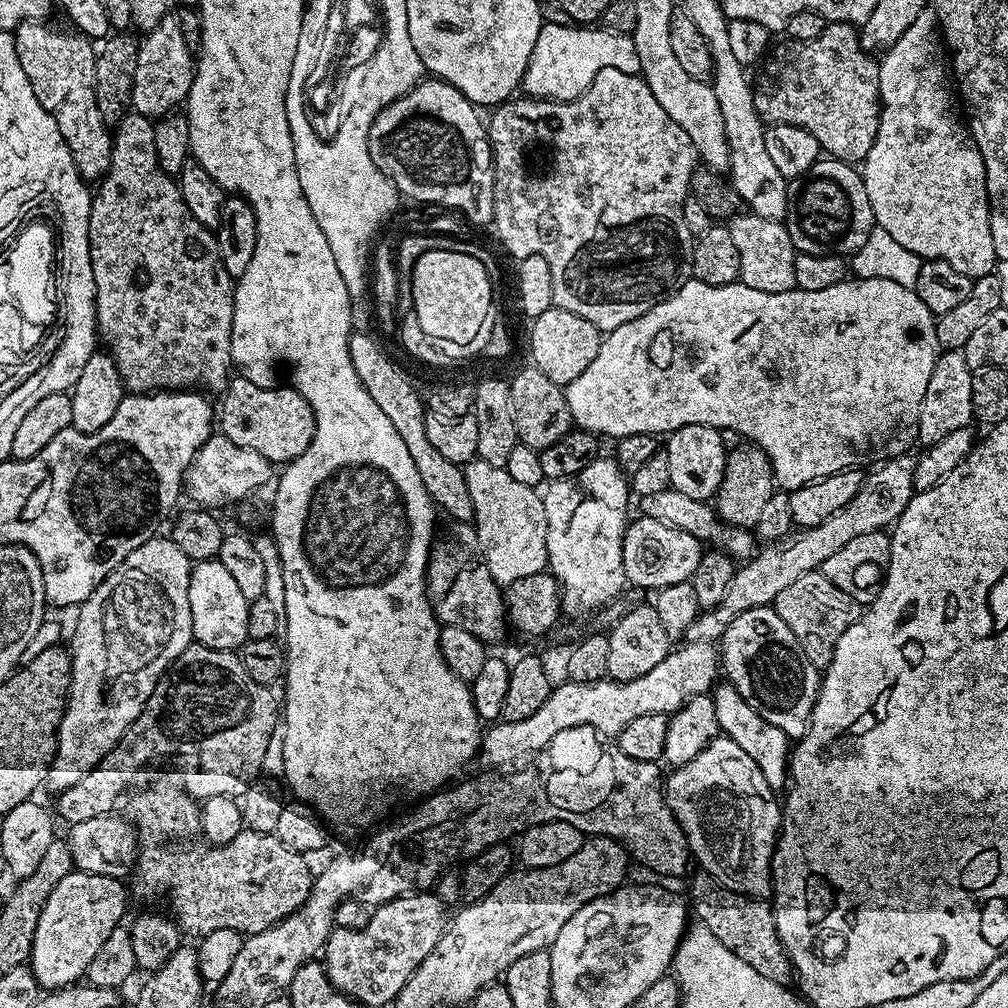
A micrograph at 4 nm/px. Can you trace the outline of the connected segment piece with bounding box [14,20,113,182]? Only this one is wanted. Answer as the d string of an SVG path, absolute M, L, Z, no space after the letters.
M28 20L14 29L16 53L30 86L34 86L34 98L56 119L58 130L72 152L74 166L81 181L99 181L108 172L112 161L113 133L105 124L102 114L98 114L98 102L94 98L94 66L97 49L87 36L75 30L63 32L51 28L51 23Z

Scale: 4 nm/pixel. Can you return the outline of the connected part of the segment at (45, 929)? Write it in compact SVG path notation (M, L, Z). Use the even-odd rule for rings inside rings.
M72 871L62 878L50 890L50 898L46 898L46 906L42 906L42 914L38 918L38 930L34 930L34 942L30 967L37 984L44 990L55 990L75 985L87 973L90 961L106 938L121 923L124 916L124 888L119 879L114 876L90 874L89 872Z

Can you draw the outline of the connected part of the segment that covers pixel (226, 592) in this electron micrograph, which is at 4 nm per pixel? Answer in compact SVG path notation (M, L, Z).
M220 559L197 560L193 563L190 574L190 618L192 619L192 635L195 643L204 644L214 650L230 652L238 650L248 639L248 605L250 601L242 598L242 593L238 591L238 586L234 578L222 566Z

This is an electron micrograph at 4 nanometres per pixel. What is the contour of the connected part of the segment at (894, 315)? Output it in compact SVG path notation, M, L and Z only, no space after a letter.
M845 278L834 286L826 286L826 290L809 292L798 287L790 292L767 292L754 290L739 282L726 286L710 286L706 282L691 279L668 300L607 333L600 341L600 349L594 362L590 362L590 366L586 366L586 370L578 374L574 382L566 385L564 393L575 427L591 430L601 437L619 438L643 432L670 434L675 428L687 424L705 424L711 428L729 428L732 432L741 432L745 441L757 444L768 455L775 483L781 489L791 490L859 465L859 460L867 452L873 452L879 458L891 458L911 449L908 447L912 440L914 444L914 437L917 435L922 398L926 398L926 382L930 382L930 374L934 374L936 359L942 351L936 333L936 322L937 317L932 315L926 302L918 298L915 290L898 286L898 282L890 282L886 278Z

